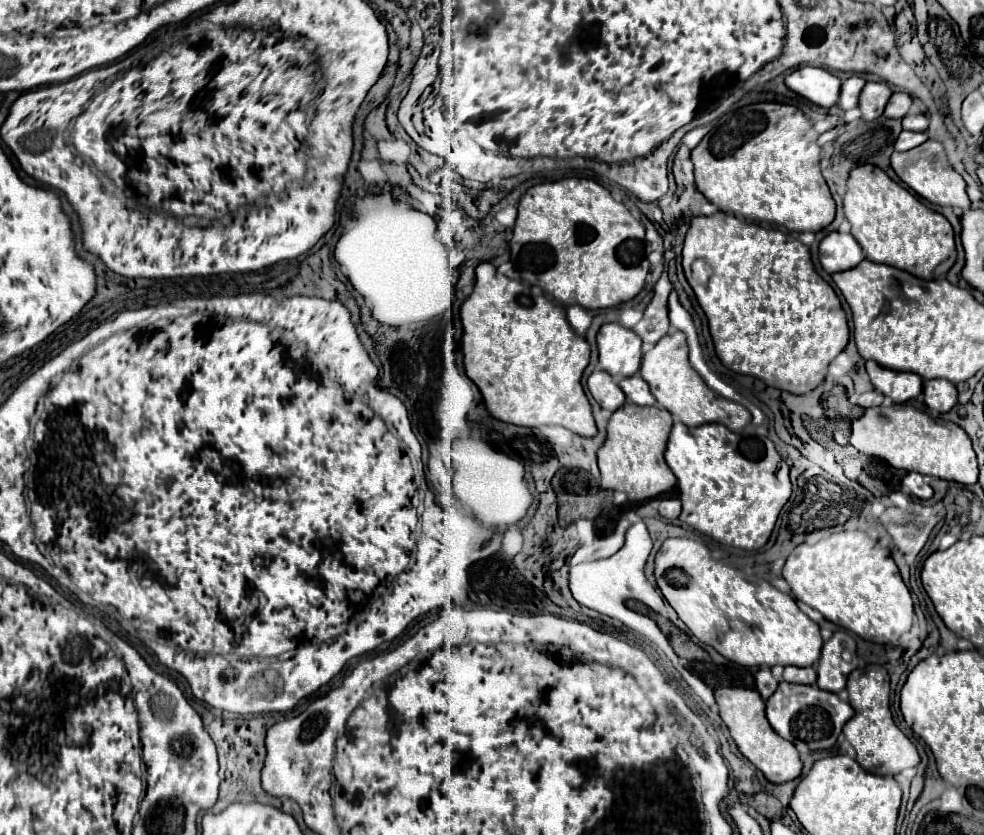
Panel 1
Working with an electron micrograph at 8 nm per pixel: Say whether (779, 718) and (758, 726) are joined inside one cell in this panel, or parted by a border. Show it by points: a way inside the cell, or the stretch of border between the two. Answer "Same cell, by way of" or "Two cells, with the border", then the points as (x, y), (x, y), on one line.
Two cells, with the border (766, 702), (766, 717), (770, 722), (771, 728), (774, 728), (774, 731), (780, 737), (793, 743), (802, 756)

